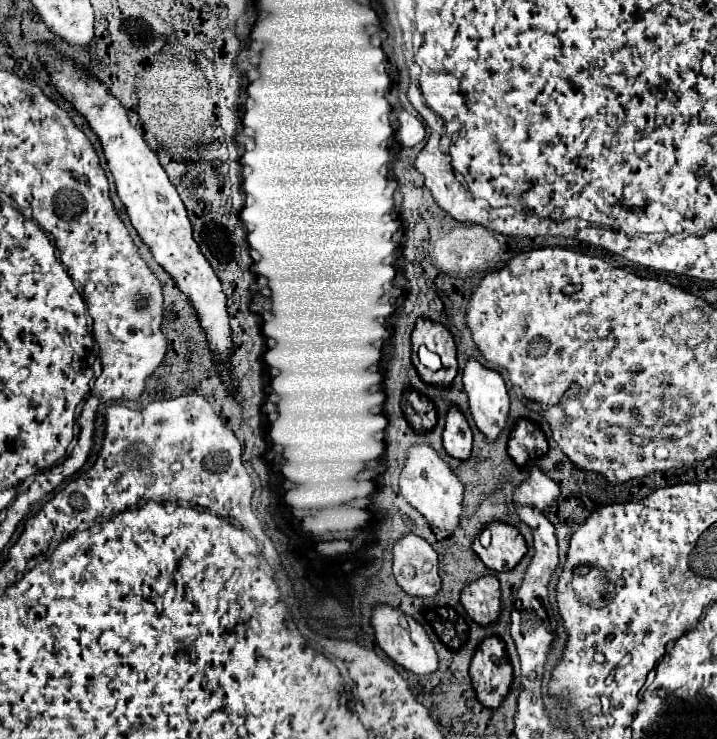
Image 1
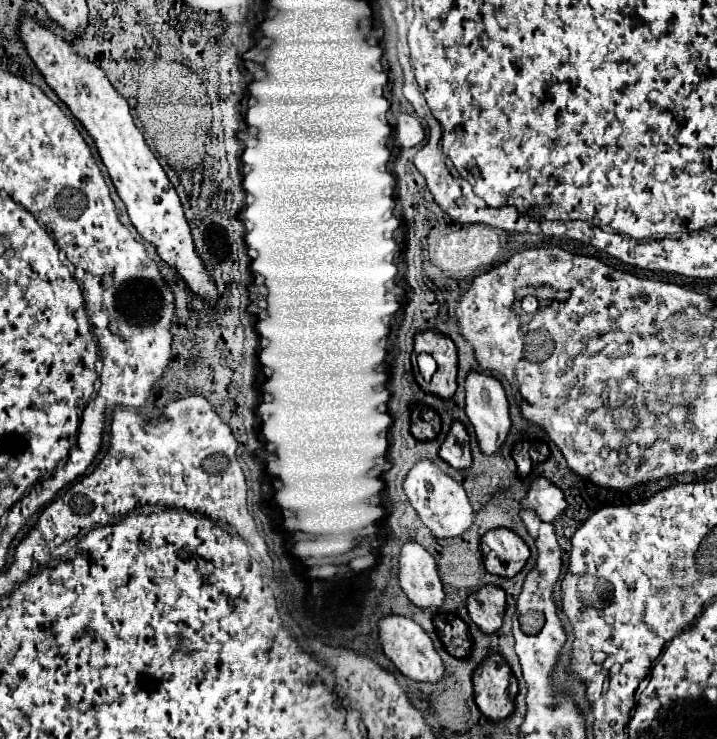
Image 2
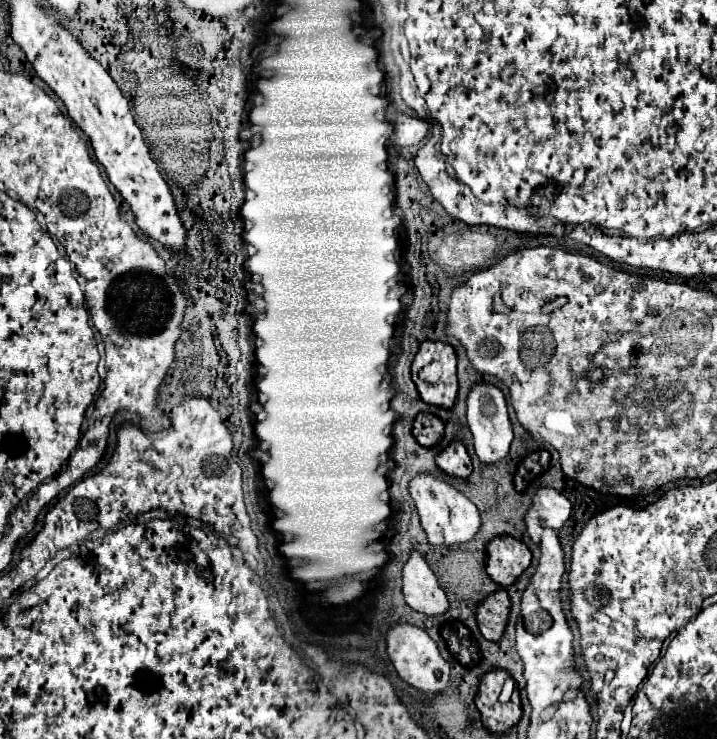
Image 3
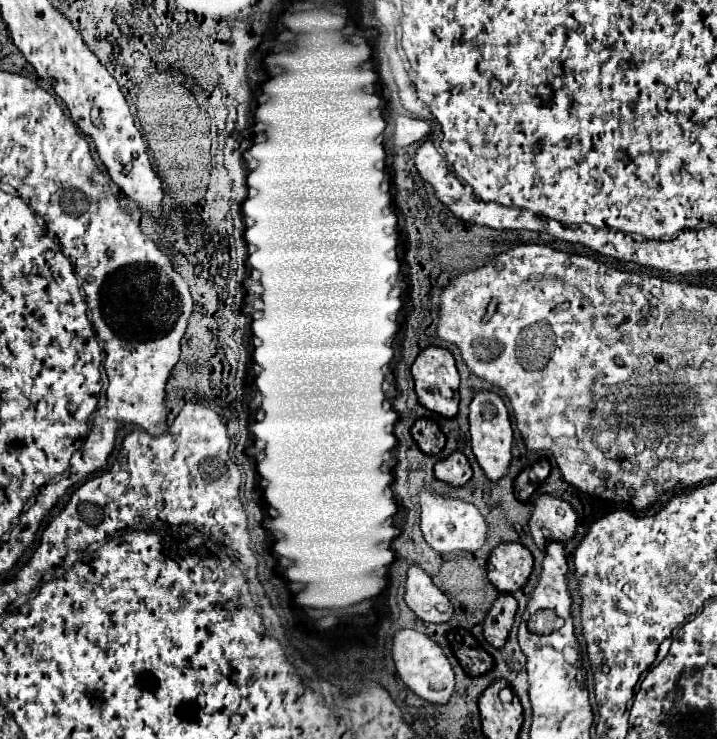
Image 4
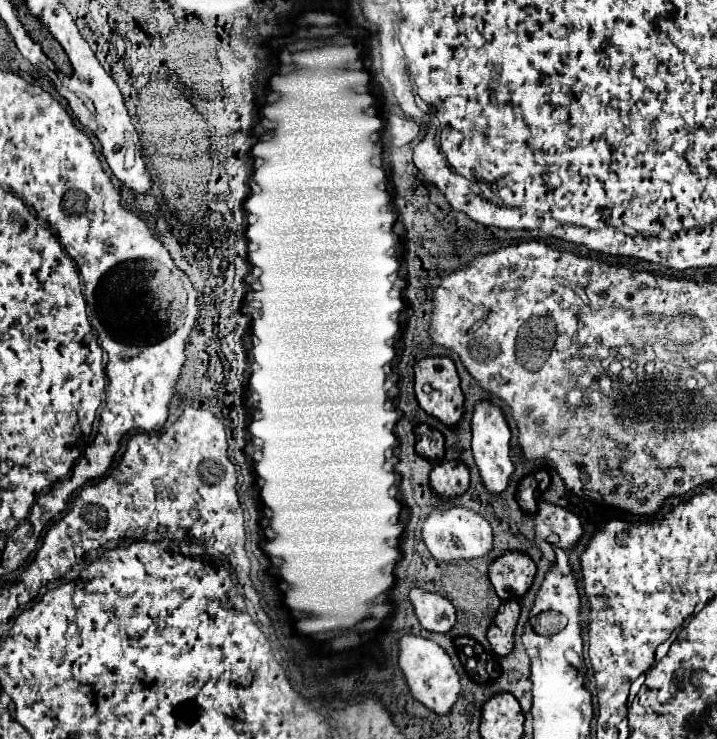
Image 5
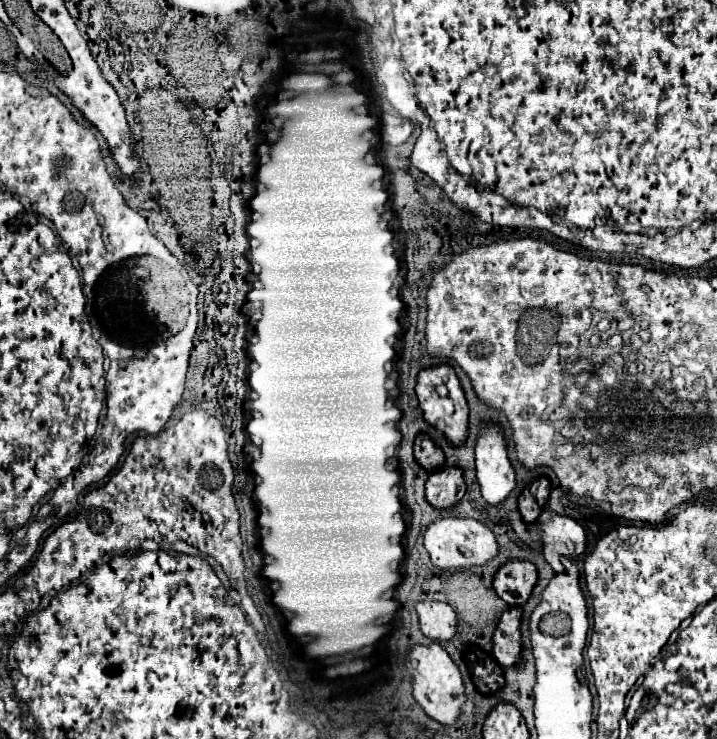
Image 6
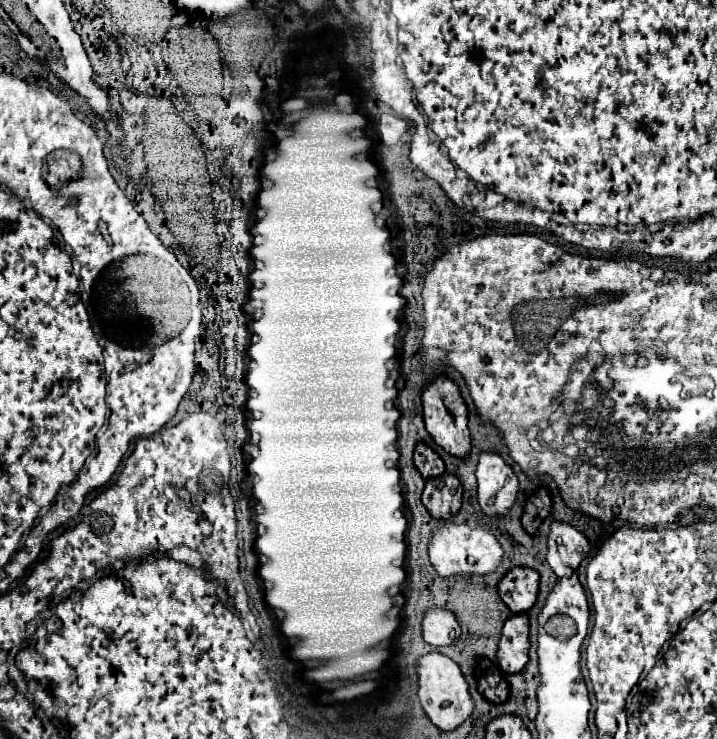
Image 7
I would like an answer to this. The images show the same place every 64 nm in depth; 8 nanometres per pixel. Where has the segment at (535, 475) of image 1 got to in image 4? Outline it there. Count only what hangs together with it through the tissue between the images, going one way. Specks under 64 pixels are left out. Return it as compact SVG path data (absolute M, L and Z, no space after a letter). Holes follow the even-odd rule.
M540 494L536 498L534 506L536 506L536 514L540 516L544 528L550 530L554 540L564 542L570 536L574 536L576 512L568 502L564 502L562 498L556 498L552 494Z

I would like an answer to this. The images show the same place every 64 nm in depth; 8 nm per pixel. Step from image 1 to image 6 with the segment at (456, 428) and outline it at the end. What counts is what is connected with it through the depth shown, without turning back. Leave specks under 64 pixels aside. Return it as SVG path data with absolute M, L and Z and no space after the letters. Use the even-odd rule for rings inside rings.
M444 466L428 476L426 500L436 508L454 506L466 492L464 470L458 466Z

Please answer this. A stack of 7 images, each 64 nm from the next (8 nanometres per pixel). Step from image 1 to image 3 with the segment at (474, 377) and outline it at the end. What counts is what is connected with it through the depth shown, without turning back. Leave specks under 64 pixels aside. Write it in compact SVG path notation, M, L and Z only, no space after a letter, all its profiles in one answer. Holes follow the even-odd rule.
M488 382L472 384L472 388L468 392L466 416L468 416L470 432L474 436L474 450L476 450L478 458L484 464L492 464L492 462L498 462L500 458L504 458L508 454L508 448L512 442L512 424L508 418L508 406L506 406L506 398L504 398L502 390Z

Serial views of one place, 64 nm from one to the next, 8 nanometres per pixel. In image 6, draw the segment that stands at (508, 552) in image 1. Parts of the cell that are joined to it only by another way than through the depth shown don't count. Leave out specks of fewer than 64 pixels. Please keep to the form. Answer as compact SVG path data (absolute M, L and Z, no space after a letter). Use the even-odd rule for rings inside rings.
M508 560L494 574L496 594L510 606L522 606L538 580L536 566L528 560Z

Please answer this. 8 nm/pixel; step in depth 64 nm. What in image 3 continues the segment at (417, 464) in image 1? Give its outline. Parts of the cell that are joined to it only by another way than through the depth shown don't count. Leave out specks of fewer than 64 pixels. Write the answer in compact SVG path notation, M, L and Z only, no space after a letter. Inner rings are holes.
M420 472L416 474L410 484L408 484L408 492L416 504L418 516L420 516L420 524L428 534L428 540L436 546L440 544L462 544L474 538L474 534L480 528L480 514L478 508L452 484L448 484L442 478L436 478L430 472Z

